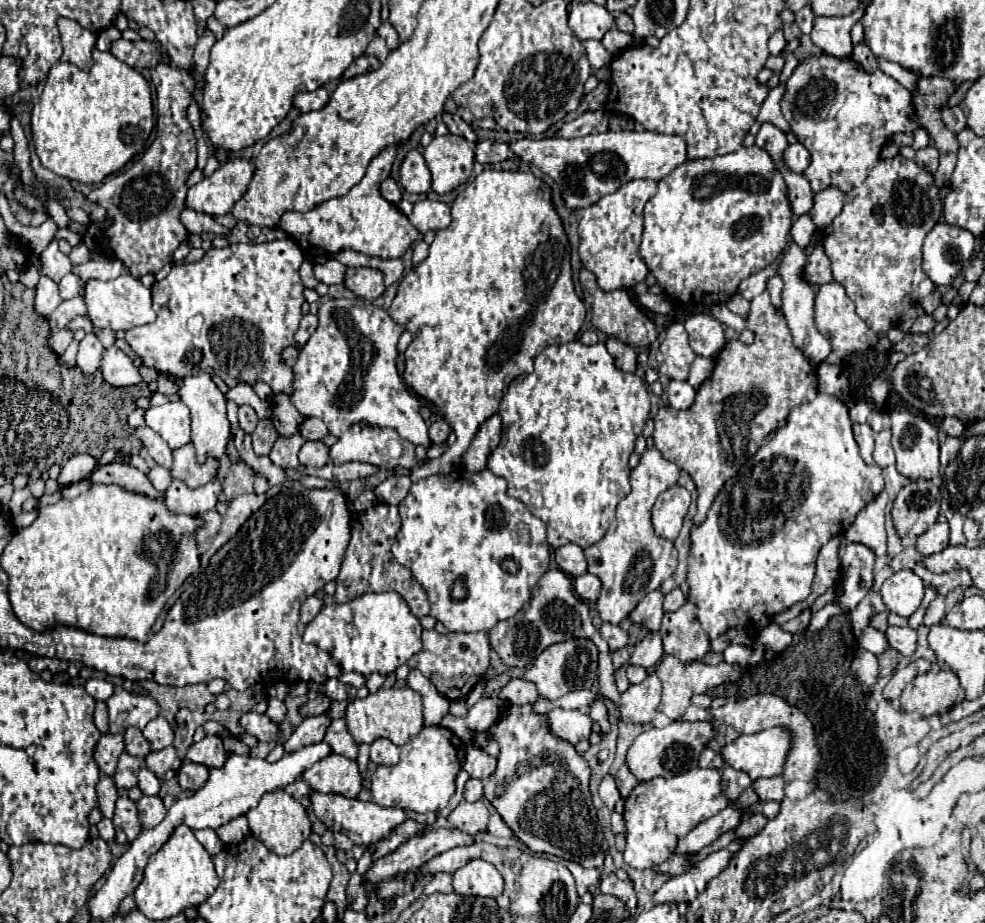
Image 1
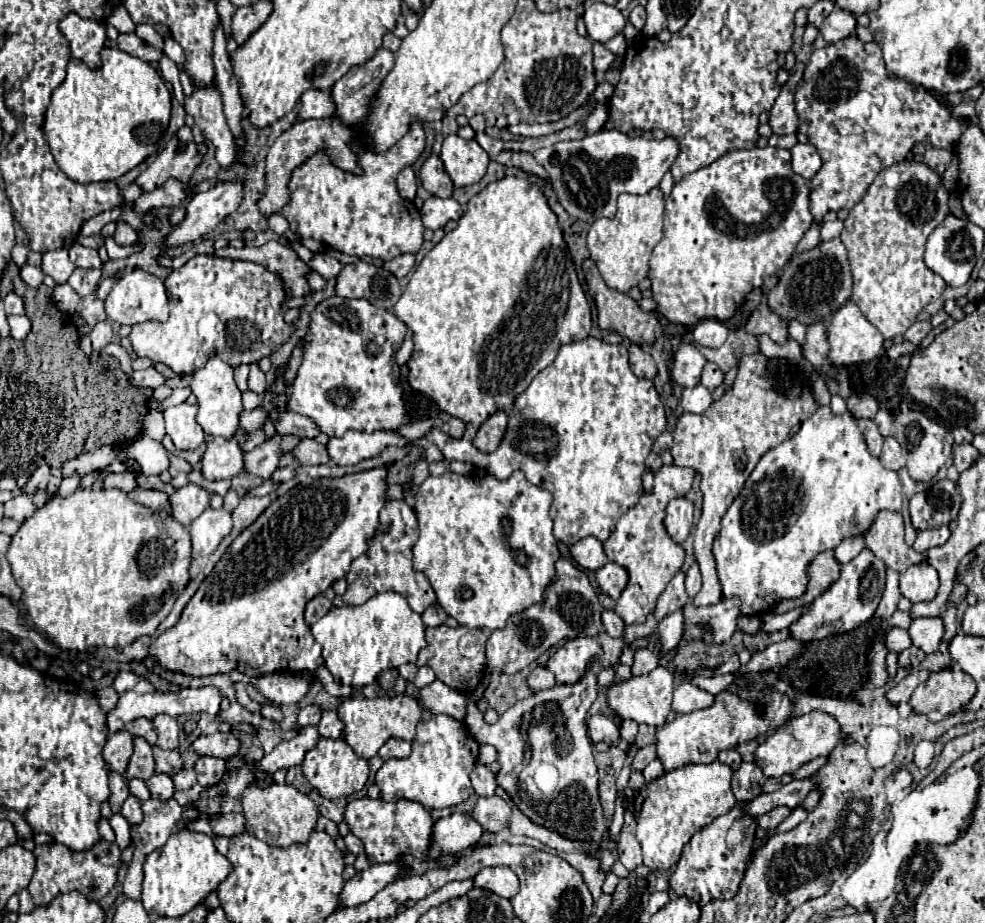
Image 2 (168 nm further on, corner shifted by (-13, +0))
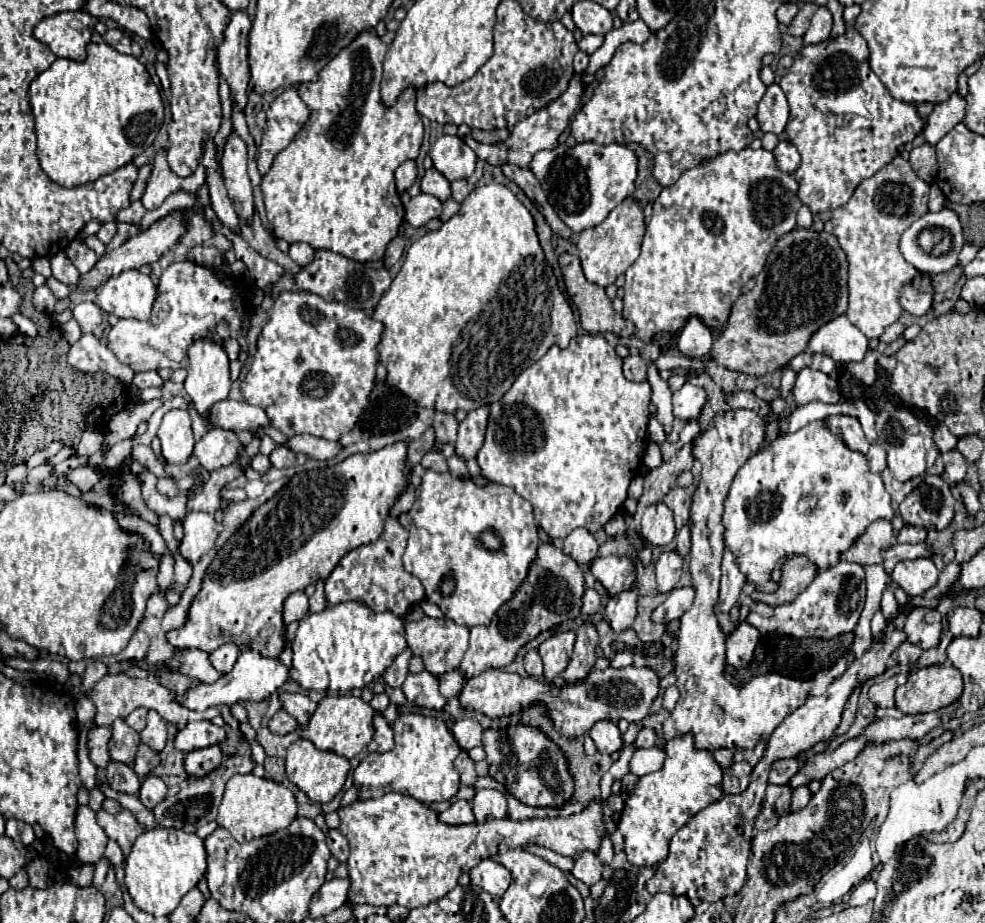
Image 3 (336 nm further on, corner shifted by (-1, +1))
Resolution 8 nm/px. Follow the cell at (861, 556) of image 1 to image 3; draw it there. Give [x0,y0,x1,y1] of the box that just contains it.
[744,562,866,638]

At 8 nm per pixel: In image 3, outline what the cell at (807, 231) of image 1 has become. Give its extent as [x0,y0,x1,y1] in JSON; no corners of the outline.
[780,26,926,214]

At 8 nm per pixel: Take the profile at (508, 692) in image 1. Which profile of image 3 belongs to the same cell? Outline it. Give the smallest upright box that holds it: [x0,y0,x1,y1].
[524,650,542,678]

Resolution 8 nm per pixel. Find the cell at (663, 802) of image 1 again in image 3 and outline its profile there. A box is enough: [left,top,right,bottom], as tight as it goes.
[618,732,724,866]

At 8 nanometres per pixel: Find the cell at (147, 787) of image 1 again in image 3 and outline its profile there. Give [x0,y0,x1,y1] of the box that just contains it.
[138,776,168,810]

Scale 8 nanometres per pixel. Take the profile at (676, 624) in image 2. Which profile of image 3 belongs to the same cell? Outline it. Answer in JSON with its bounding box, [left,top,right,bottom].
[652,586,694,622]

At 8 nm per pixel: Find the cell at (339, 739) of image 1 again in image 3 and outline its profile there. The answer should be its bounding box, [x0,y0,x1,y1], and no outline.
[280,692,316,726]

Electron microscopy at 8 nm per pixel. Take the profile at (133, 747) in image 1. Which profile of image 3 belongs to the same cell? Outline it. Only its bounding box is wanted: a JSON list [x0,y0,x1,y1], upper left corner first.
[126,708,148,732]

